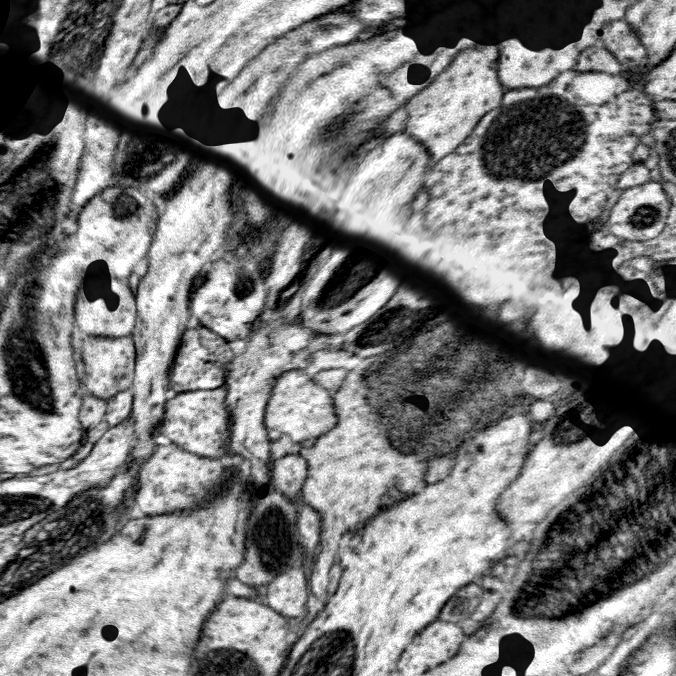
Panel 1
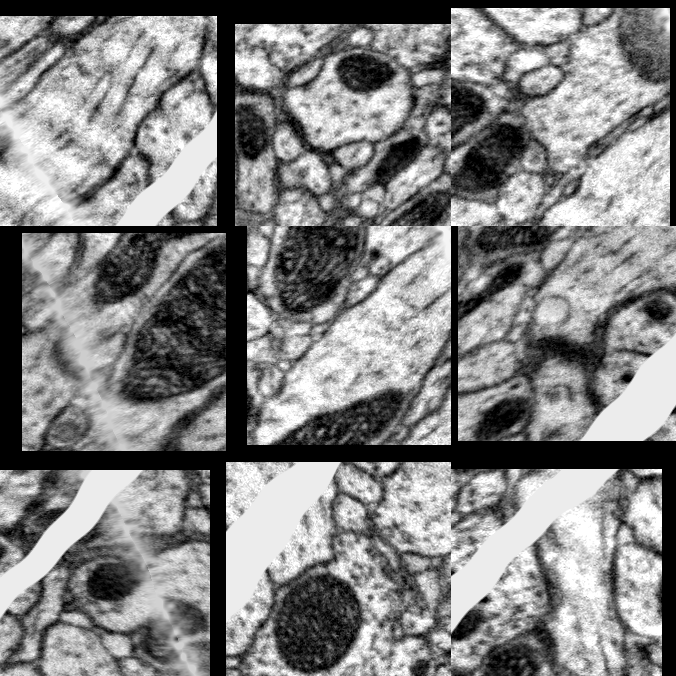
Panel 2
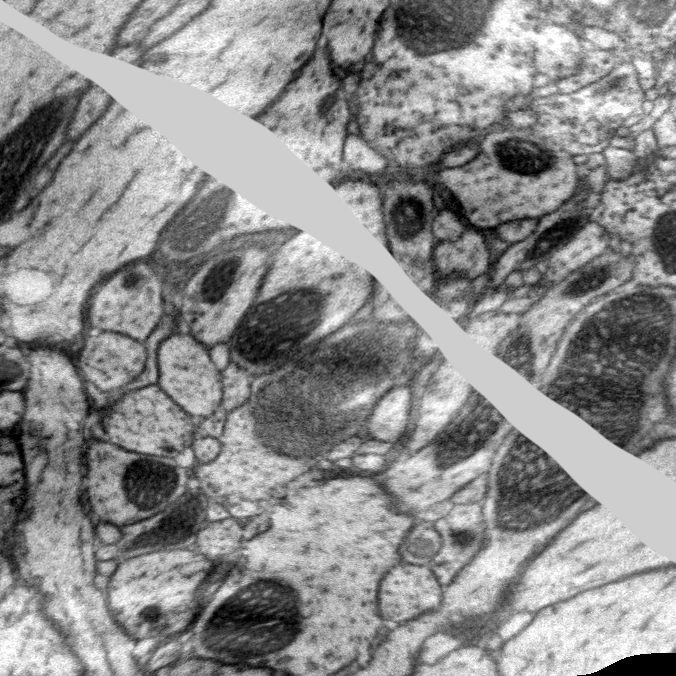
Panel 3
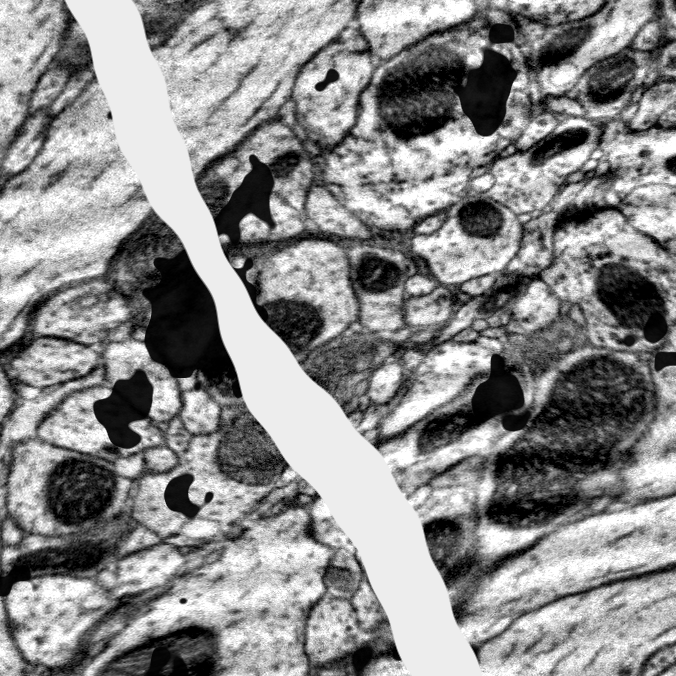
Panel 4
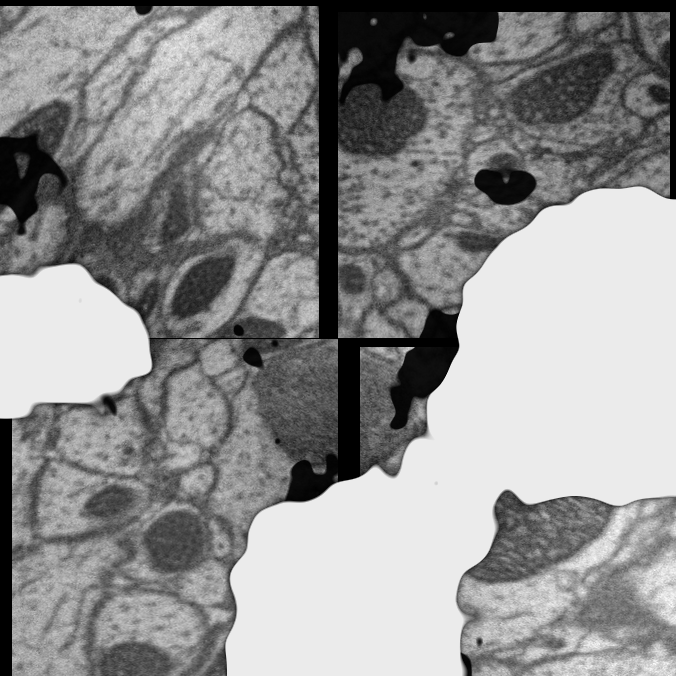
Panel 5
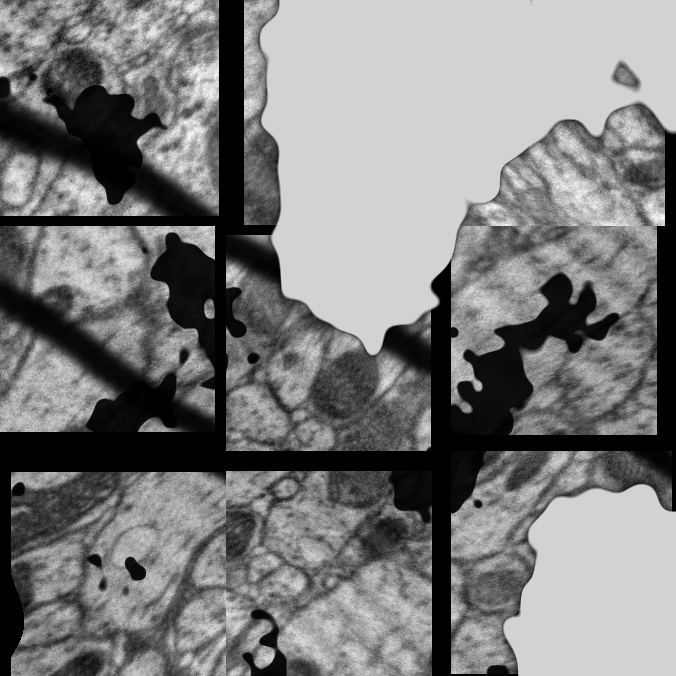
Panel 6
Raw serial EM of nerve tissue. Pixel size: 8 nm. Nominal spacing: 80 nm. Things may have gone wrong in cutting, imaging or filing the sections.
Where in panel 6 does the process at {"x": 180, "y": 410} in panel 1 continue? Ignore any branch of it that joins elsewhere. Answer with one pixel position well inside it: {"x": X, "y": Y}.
{"x": 231, "y": 479}

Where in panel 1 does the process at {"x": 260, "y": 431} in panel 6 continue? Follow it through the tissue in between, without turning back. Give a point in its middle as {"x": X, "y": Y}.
{"x": 298, "y": 407}

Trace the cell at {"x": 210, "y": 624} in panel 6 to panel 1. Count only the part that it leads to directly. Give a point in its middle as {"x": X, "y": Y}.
{"x": 198, "y": 363}

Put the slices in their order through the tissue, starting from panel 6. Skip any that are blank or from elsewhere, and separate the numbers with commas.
6, 4, 3, 2, 5, 1

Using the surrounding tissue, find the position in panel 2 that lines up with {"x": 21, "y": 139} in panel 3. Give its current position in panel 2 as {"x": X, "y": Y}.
{"x": 342, "y": 424}

